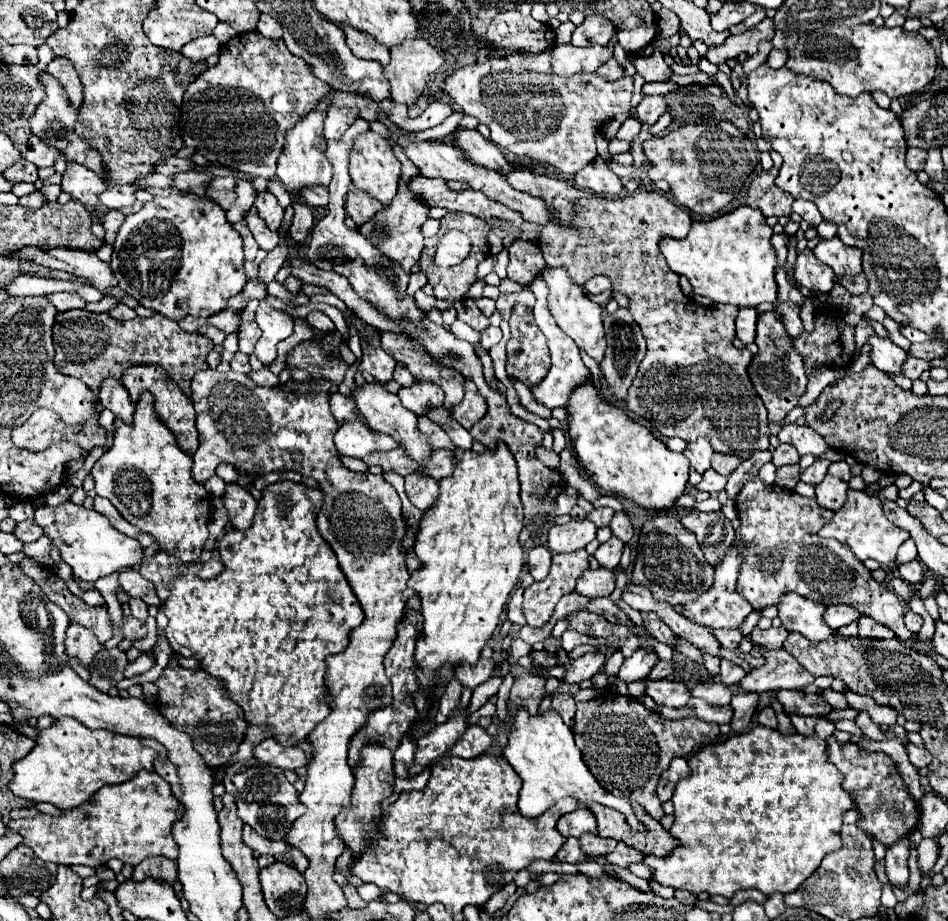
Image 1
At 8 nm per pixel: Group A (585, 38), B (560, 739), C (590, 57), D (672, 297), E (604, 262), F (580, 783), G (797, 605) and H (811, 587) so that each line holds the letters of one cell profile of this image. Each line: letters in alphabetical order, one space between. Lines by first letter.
A
B F
C
D E
G
H

